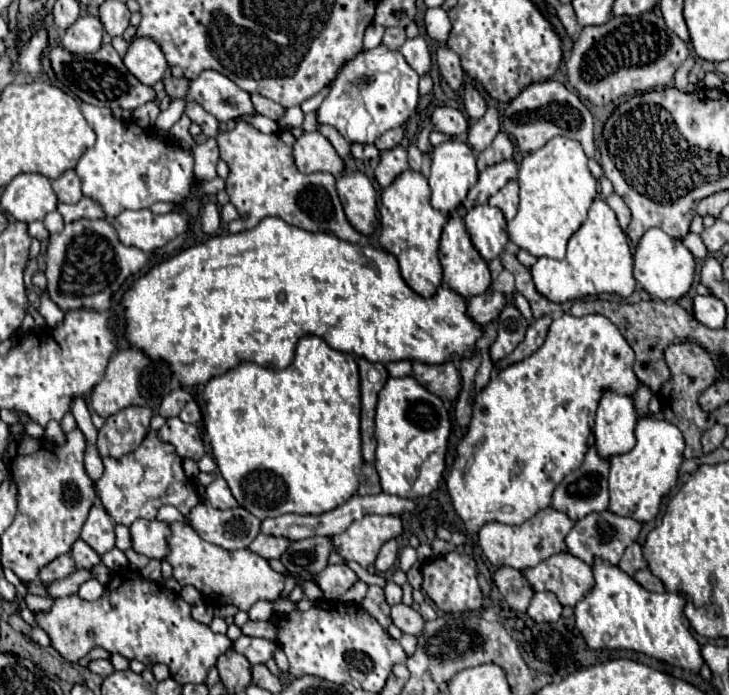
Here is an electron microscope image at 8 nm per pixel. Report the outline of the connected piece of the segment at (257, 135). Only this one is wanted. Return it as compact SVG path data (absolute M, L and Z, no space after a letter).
M238 121L234 129L220 133L216 141L222 161L226 161L230 167L226 179L230 203L240 211L240 215L248 217L232 221L228 225L230 233L252 229L260 223L260 219L274 215L306 231L328 231L350 243L358 243L362 239L362 235L348 223L344 215L336 193L336 179L330 173L304 175L296 169L292 159L292 135L288 131L264 135L250 123Z

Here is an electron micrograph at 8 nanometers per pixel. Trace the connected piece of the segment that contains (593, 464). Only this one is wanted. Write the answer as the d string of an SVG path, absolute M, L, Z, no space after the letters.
M590 447L582 465L572 471L570 475L566 475L562 479L562 483L556 487L554 495L552 495L552 507L558 511L564 511L570 519L582 519L590 513L596 511L604 511L608 509L608 469L610 469L610 461L604 459L602 455L598 455L596 447Z

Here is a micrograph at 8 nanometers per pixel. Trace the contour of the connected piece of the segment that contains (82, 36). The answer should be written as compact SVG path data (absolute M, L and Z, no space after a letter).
M86 15L80 17L72 27L68 27L62 45L70 53L88 55L96 53L102 47L102 35L104 35L104 25L100 23L100 19L94 15Z

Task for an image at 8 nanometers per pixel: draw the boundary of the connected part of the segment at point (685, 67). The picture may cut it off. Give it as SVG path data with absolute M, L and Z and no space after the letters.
M689 57L675 71L674 86L680 91L686 91L688 85L688 73L694 66L694 59Z

